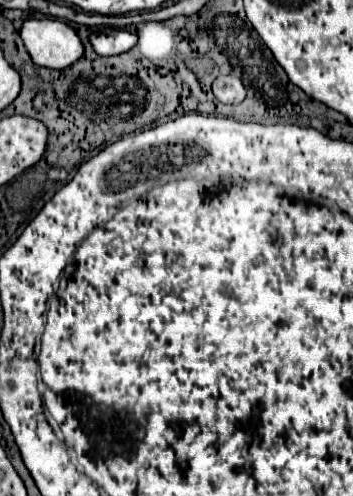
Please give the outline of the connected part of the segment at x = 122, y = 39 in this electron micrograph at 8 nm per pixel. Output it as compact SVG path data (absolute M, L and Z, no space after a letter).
M105 26L91 34L91 44L99 56L115 56L131 50L137 44L137 36L123 28Z

